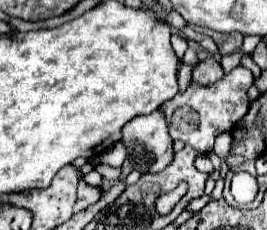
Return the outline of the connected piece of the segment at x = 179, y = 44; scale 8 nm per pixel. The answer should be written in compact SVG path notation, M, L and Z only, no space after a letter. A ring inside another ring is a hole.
M173 34L171 36L171 45L175 51L177 57L179 57L179 68L183 64L183 55L188 48L187 40L180 37L179 34Z

